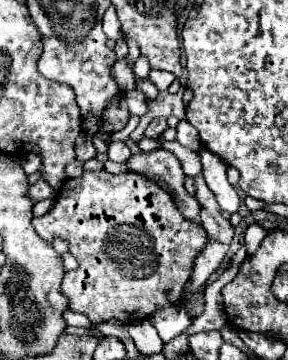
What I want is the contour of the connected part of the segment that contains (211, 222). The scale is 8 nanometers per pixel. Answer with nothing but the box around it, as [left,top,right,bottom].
[195,175,233,245]

